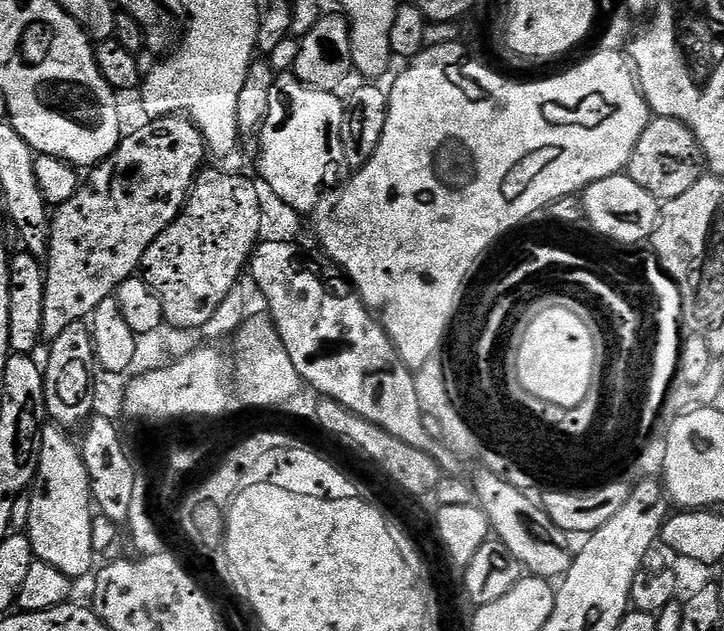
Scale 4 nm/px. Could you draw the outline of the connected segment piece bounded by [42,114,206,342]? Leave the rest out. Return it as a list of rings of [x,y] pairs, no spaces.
[[[177,114],[153,118],[138,130],[138,134],[123,137],[112,155],[89,171],[88,189],[77,189],[72,198],[57,205],[51,217],[46,257],[42,308],[42,337],[45,341],[58,338],[66,326],[74,326],[91,317],[98,302],[115,295],[122,282],[139,271],[146,250],[180,215],[196,177],[205,167],[204,156],[204,136],[200,127],[188,117]]]

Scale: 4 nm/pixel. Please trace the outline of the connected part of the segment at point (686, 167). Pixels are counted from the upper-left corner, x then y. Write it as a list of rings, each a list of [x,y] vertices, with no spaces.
[[[656,116],[649,119],[646,130],[642,130],[642,138],[638,138],[638,146],[634,146],[634,154],[630,154],[626,174],[638,182],[646,194],[661,202],[686,194],[702,175],[702,157],[694,134],[682,122],[672,118]]]

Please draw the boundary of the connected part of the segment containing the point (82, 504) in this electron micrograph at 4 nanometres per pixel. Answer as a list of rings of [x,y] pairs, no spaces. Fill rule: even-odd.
[[[55,422],[45,423],[40,429],[40,461],[30,489],[32,498],[26,535],[32,543],[35,559],[55,566],[62,574],[79,578],[93,571],[92,563],[98,560],[98,553],[94,550],[94,538],[90,538],[94,515],[92,480],[77,441],[68,436],[71,435]]]

